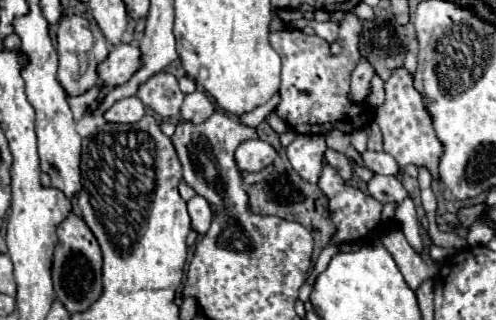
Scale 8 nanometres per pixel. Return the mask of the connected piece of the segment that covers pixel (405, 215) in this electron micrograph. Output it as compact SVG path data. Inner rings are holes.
M409 197L401 203L401 209L397 209L397 213L395 213L395 221L401 225L401 231L405 233L407 243L415 249L415 253L423 255L423 241L421 241L421 235L419 235L417 213L415 213L413 201L411 201Z

